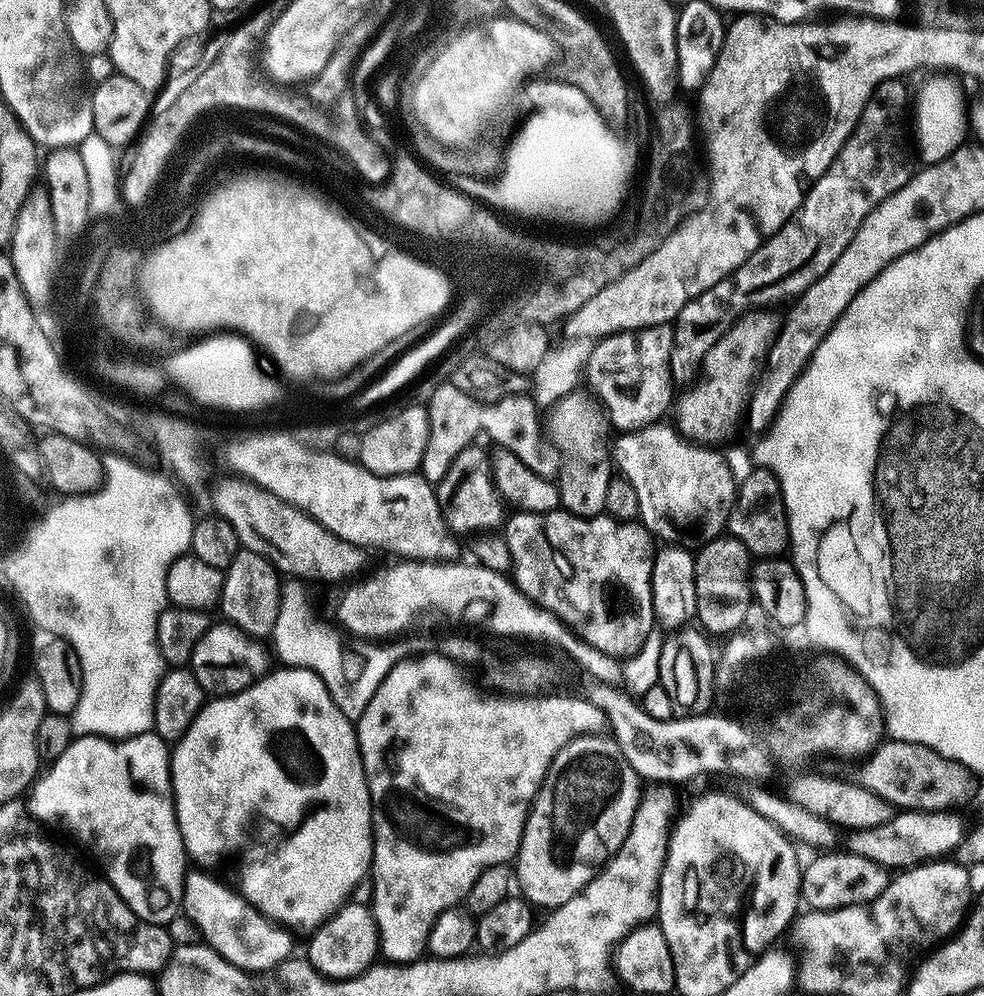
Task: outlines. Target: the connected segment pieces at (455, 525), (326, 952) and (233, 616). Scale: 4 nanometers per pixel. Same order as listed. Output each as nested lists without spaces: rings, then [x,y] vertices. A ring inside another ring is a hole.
[[[479,446],[462,450],[462,454],[454,458],[450,470],[446,470],[446,474],[440,479],[438,495],[441,501],[446,502],[443,509],[448,529],[457,537],[463,538],[471,532],[484,534],[489,530],[499,529],[506,520],[506,504],[501,500],[500,491],[496,489],[496,483],[492,480],[489,453],[484,453]]]
[[[367,903],[343,904],[335,914],[311,933],[312,941],[308,944],[306,959],[308,963],[333,980],[349,980],[352,976],[360,976],[366,969],[377,963],[380,951],[380,935],[376,919],[372,916],[371,907]]]
[[[241,547],[224,572],[218,612],[224,615],[221,617],[227,623],[233,624],[235,628],[241,628],[246,635],[253,638],[268,638],[271,637],[272,627],[278,618],[281,591],[282,576],[276,567],[262,554]]]

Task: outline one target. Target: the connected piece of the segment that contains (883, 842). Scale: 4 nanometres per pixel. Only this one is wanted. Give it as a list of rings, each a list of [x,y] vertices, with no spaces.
[[[902,810],[895,813],[892,820],[882,826],[862,828],[853,831],[849,836],[849,851],[870,858],[875,864],[889,870],[908,866],[922,858],[940,856],[954,852],[966,835],[961,818],[952,810],[942,812],[913,812]]]

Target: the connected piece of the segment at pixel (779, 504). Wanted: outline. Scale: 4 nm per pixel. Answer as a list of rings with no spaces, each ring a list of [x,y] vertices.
[[[753,467],[748,477],[738,484],[738,499],[734,502],[728,519],[727,531],[741,540],[756,558],[776,558],[789,547],[788,515],[780,483],[769,468]]]

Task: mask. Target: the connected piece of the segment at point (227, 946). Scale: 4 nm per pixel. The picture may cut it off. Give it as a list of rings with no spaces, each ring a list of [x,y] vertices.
[[[192,870],[184,877],[183,915],[189,916],[201,932],[203,943],[212,948],[235,968],[279,969],[293,955],[292,936],[289,929],[263,916],[248,899],[240,895],[235,887],[227,888],[215,880],[208,870]]]

